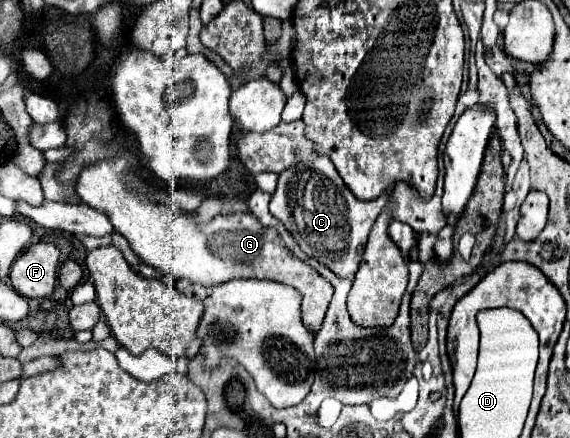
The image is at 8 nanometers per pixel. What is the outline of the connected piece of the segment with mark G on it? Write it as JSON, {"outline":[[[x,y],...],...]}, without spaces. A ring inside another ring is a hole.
{"outline":[[[123,151],[121,155],[105,157],[103,161],[85,165],[77,177],[75,191],[89,207],[105,211],[139,259],[173,279],[185,279],[189,283],[213,289],[231,279],[269,279],[295,287],[303,295],[301,319],[313,333],[321,327],[327,305],[333,295],[333,287],[315,269],[295,259],[275,229],[265,229],[251,213],[217,215],[215,219],[201,223],[195,219],[195,211],[183,211],[177,205],[159,203],[151,197],[145,181],[137,187],[129,185],[129,177],[139,177],[141,157],[135,151]]]}

